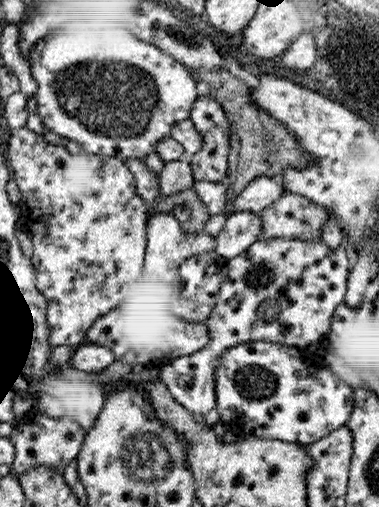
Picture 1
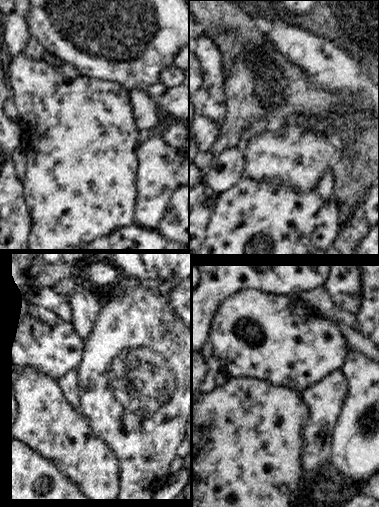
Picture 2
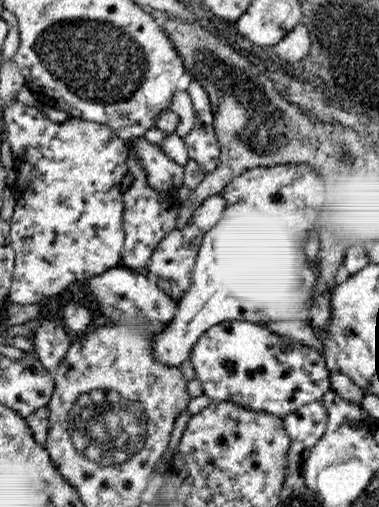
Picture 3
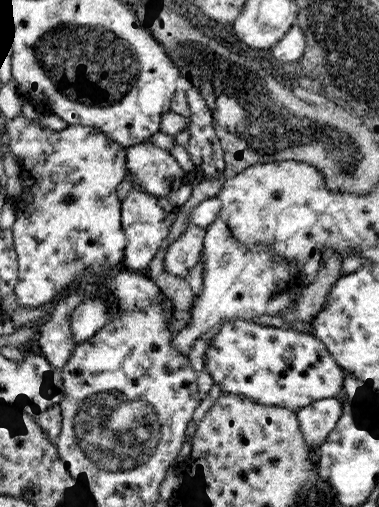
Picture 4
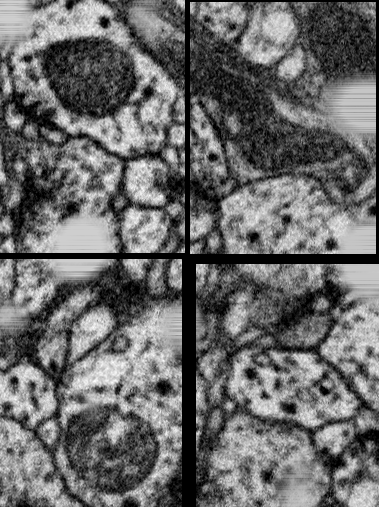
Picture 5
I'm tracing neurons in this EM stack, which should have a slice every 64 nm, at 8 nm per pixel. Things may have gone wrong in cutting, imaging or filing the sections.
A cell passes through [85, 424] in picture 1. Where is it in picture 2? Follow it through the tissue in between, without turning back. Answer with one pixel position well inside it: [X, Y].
[86, 310]

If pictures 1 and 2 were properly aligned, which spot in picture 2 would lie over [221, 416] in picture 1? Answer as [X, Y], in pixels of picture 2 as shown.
[211, 361]

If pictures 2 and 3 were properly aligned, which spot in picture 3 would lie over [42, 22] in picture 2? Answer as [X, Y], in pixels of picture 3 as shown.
[36, 62]

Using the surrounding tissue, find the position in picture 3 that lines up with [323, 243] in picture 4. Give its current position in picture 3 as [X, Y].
[319, 247]

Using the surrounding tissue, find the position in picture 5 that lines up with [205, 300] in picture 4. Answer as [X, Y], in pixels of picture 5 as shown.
[216, 323]

